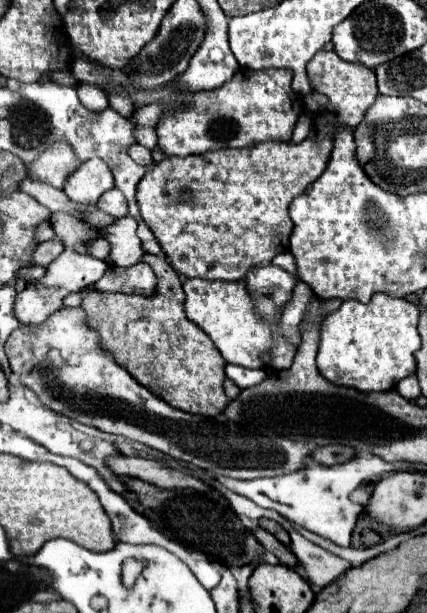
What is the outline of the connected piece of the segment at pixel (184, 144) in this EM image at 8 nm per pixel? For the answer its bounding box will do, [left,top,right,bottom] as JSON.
[72,58,304,156]

